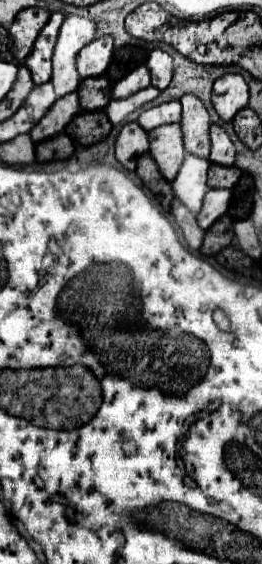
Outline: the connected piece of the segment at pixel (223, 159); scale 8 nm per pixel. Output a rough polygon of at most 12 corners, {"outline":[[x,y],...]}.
{"outline":[[221,125],[211,127],[211,163],[235,163],[235,145]]}

